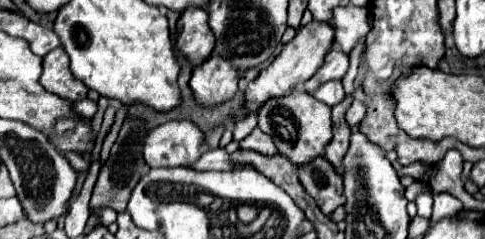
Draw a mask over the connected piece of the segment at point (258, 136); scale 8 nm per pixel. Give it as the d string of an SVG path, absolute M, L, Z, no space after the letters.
M256 128L246 140L242 140L242 142L230 142L230 144L226 146L226 152L228 152L228 154L232 154L232 152L236 152L236 150L254 150L254 152L260 152L260 154L264 154L264 156L274 156L274 154L278 154L278 150L276 150L274 142L270 140L270 136L266 136L260 128Z

